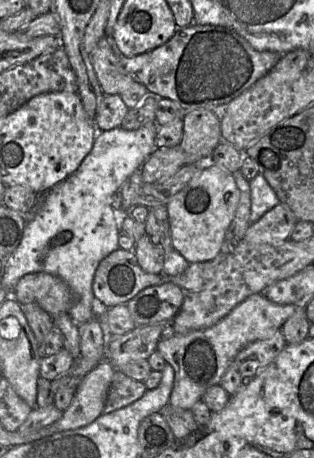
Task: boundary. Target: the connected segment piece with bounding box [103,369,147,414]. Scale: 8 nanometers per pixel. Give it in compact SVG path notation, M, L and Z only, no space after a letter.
M116 369L109 387L103 413L111 413L141 398L147 388L142 381L134 380Z

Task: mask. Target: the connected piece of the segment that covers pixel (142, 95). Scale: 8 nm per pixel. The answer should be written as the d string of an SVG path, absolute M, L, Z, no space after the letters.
M107 36L99 40L90 59L104 95L118 95L128 109L138 107L149 94L141 83L125 74L119 63L119 55L108 43Z

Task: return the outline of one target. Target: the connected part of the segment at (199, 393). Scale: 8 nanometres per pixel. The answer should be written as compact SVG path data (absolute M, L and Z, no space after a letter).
M262 293L253 294L210 328L187 334L175 334L166 340L161 339L156 351L174 369L174 386L169 404L175 408L190 410L196 402L203 400L203 395L208 388L220 383L237 354L245 346L272 337L281 330L283 324L297 308L292 304L276 304Z

